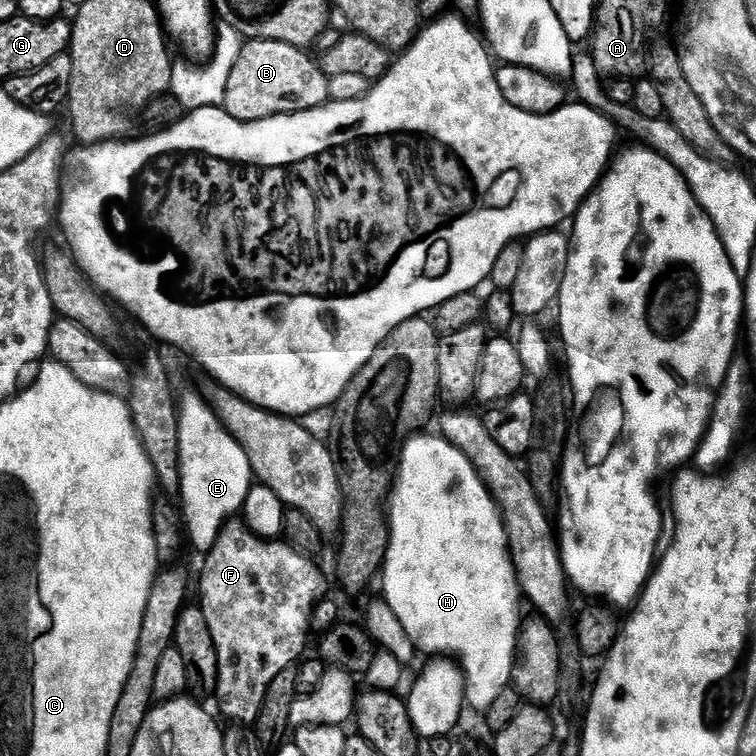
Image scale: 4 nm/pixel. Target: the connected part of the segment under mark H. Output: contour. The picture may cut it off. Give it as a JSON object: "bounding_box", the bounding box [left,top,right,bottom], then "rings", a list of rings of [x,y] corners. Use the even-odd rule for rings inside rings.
{"bounding_box":[382,435,522,714],"rings":[[[424,435],[413,436],[400,450],[400,463],[396,469],[396,478],[390,493],[390,503],[386,508],[390,535],[388,537],[388,553],[384,555],[382,565],[382,577],[384,576],[382,599],[394,612],[394,617],[398,618],[416,650],[421,653],[424,651],[432,652],[428,654],[443,654],[445,657],[455,658],[458,661],[460,670],[464,674],[464,695],[467,707],[469,709],[477,708],[480,714],[484,714],[493,705],[498,694],[512,684],[512,669],[518,656],[518,633],[522,623],[522,615],[520,616],[522,593],[512,567],[512,557],[506,551],[504,521],[501,520],[497,506],[488,494],[488,487],[476,473],[472,463],[449,440],[444,439],[443,435]]]}

